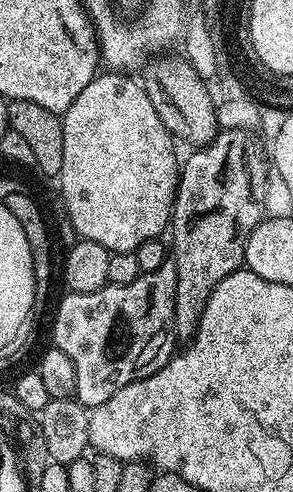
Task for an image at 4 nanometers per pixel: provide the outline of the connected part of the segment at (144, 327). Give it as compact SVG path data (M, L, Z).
M171 261L159 265L159 269L154 271L142 271L141 276L135 281L131 281L131 285L115 285L114 283L106 283L104 287L95 289L95 293L75 293L65 294L61 304L57 307L57 313L52 314L51 326L53 325L52 346L57 347L63 353L67 353L67 357L71 357L71 365L75 365L75 396L77 402L82 403L86 409L92 409L103 405L103 401L107 401L107 397L111 397L111 393L119 393L119 389L123 389L123 385L131 385L131 381L139 381L143 377L151 377L163 365L167 365L167 361L172 359L175 354L175 336L173 326L175 325L175 265Z

